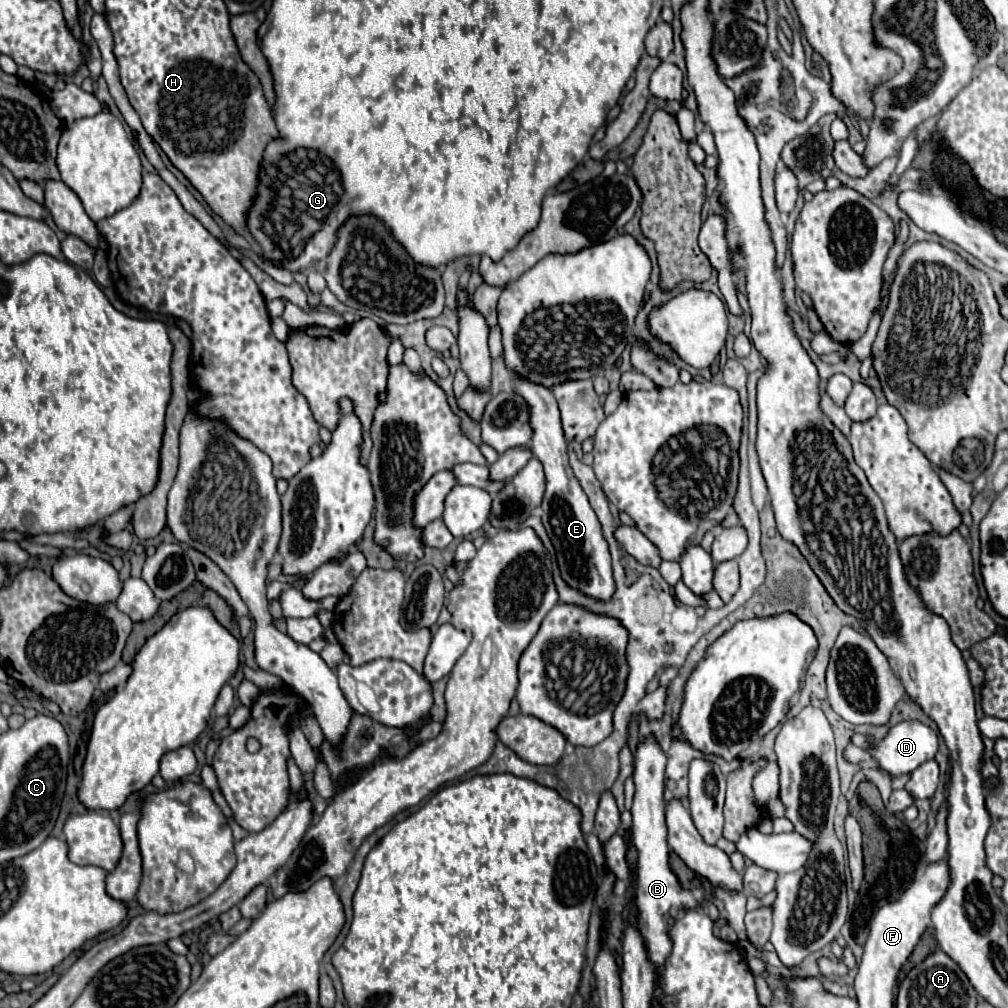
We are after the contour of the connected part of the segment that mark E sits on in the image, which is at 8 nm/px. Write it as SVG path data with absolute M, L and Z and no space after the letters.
M511 372L511 378L515 382L515 392L529 406L529 422L533 428L531 450L545 466L547 490L543 496L543 516L541 518L543 518L543 526L547 528L547 534L555 546L561 576L569 586L579 588L589 596L609 600L615 590L613 576L611 576L611 556L607 550L607 542L603 540L597 516L593 514L585 492L581 490L579 482L573 478L573 472L567 464L567 440L561 430L557 400L553 398L551 388L547 388L547 386L521 378L517 372Z

